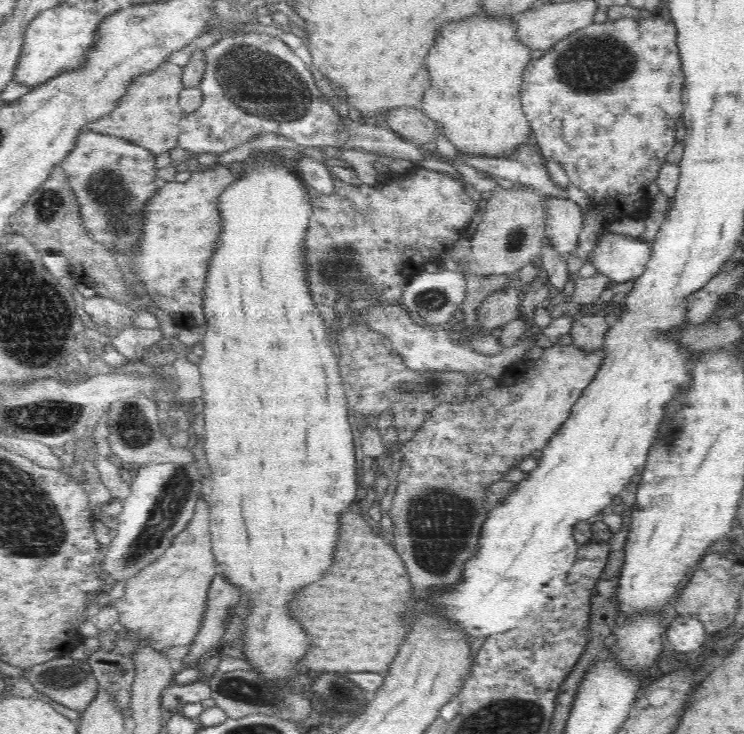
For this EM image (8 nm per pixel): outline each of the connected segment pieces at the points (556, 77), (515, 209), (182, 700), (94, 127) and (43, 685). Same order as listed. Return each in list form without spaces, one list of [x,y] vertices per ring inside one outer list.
[[[624,17],[604,23],[592,21],[526,65],[521,80],[521,103],[531,137],[540,145],[544,161],[562,165],[569,184],[590,197],[585,219],[619,220],[629,216],[642,218],[648,214],[645,191],[655,182],[666,163],[666,156],[675,146],[678,119],[683,113],[683,88],[676,25],[662,17]]]
[[[499,187],[493,192],[491,198],[483,201],[481,216],[472,226],[471,251],[465,256],[466,260],[460,264],[463,275],[478,275],[488,277],[491,275],[510,275],[521,270],[541,254],[543,238],[545,236],[545,207],[546,198],[532,189],[504,189]]]
[[[198,680],[193,684],[177,684],[173,682],[168,688],[164,688],[160,695],[161,707],[164,709],[179,710],[188,702],[200,702],[211,698],[212,690],[207,680]]]
[[[166,61],[155,71],[134,78],[132,84],[130,84],[130,88],[126,90],[124,98],[117,100],[115,109],[109,112],[108,115],[104,115],[101,119],[95,120],[86,126],[86,131],[98,132],[128,140],[138,147],[147,148],[155,157],[165,151],[172,150],[172,148],[178,146],[178,138],[181,132],[179,123],[183,117],[179,105],[180,92],[182,92],[182,89],[185,87],[182,82],[182,73],[183,67]]]
[[[69,655],[60,656],[60,658],[52,658],[48,662],[36,664],[26,671],[34,690],[40,691],[52,700],[81,713],[96,698],[96,692],[99,690],[99,683],[94,677],[92,667],[87,659],[73,659]]]

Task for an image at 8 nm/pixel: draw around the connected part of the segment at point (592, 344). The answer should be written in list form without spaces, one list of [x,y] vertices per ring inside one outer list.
[[[587,315],[576,319],[569,331],[573,345],[586,352],[602,349],[606,331],[611,321],[597,315]]]

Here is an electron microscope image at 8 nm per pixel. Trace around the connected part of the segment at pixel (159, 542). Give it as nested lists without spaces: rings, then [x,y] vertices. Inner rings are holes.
[[[159,463],[140,467],[138,473],[132,476],[132,482],[129,485],[130,494],[122,501],[122,509],[117,515],[117,534],[106,546],[107,551],[101,557],[98,563],[100,569],[106,570],[114,578],[114,586],[117,582],[123,582],[124,586],[129,578],[136,576],[145,566],[158,560],[172,544],[172,540],[188,526],[192,520],[194,508],[200,498],[202,482],[198,468],[194,463]]]

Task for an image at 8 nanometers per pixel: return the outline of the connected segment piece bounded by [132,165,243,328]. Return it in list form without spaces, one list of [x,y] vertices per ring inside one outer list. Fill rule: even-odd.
[[[215,165],[193,172],[184,183],[161,183],[156,196],[146,206],[146,234],[140,242],[138,256],[132,260],[132,270],[144,282],[151,298],[158,300],[153,304],[178,316],[186,328],[207,324],[203,311],[206,274],[222,232],[218,200],[242,173],[243,169],[237,165]]]

